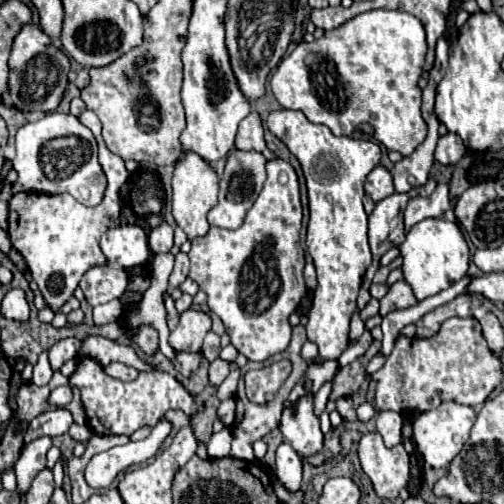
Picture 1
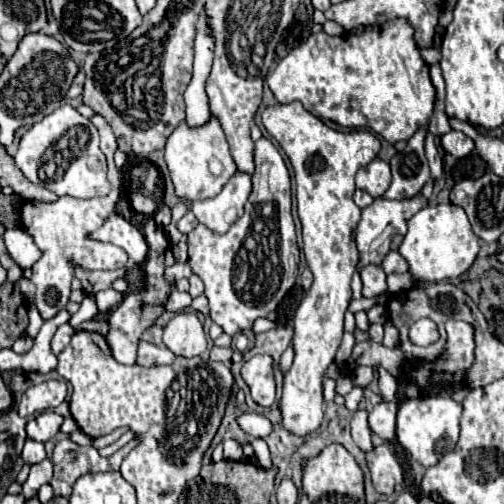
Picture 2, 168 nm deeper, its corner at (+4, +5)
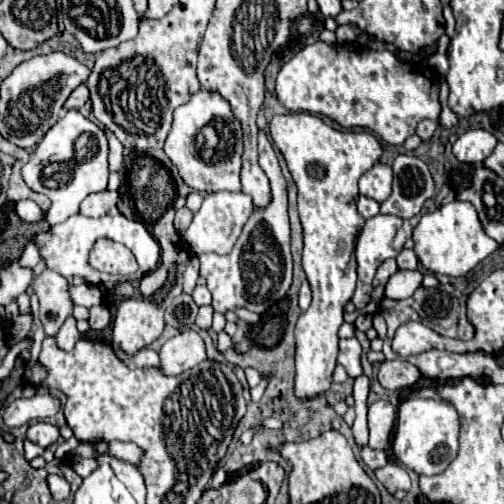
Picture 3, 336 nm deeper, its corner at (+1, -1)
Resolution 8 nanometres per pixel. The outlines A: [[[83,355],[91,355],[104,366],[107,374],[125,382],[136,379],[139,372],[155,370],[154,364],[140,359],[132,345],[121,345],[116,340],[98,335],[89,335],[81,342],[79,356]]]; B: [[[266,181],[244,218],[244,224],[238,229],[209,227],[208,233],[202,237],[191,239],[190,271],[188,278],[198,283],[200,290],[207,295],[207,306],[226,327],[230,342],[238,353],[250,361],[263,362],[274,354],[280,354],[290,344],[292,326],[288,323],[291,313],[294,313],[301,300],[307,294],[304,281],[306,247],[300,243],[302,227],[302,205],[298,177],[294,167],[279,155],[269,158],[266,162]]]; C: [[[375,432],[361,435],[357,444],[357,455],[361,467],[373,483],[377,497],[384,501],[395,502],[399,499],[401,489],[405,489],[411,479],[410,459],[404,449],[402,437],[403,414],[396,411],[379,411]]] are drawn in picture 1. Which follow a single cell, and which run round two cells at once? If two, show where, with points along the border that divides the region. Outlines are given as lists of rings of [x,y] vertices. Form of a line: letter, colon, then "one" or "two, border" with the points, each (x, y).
A: two, border (105, 368), (113, 361), (121, 361), (133, 366), (138, 372)
B: one
C: two, border (375, 432), (379, 434), (389, 447), (402, 443)

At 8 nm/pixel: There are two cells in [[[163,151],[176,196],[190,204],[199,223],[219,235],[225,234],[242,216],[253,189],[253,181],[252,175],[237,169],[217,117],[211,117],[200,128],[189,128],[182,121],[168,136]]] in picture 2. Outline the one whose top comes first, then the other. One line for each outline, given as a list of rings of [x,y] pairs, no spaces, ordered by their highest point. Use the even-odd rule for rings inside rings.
[[[211,117],[211,120],[200,128],[189,128],[189,125],[182,121],[168,136],[163,151],[165,163],[170,170],[174,193],[184,203],[196,203],[196,201],[217,196],[230,177],[237,172],[228,142],[217,117]]]
[[[237,169],[217,196],[191,203],[190,209],[199,223],[222,235],[242,216],[252,189],[252,175]]]

